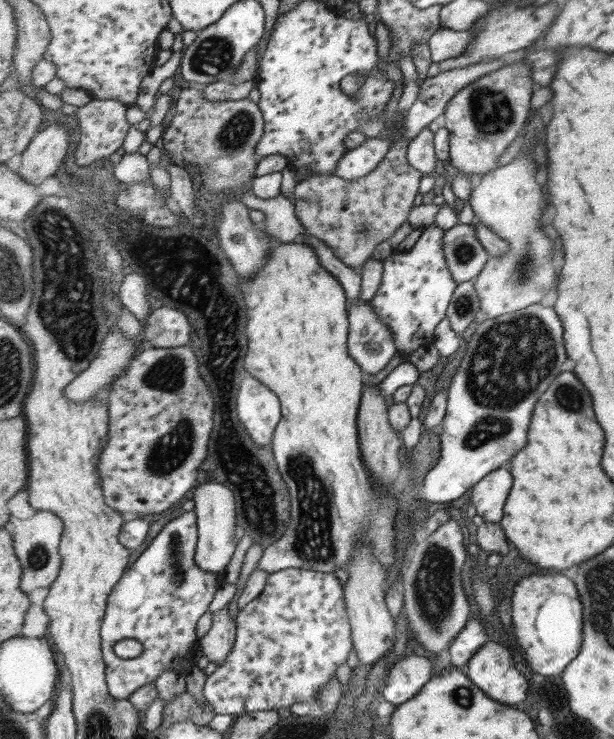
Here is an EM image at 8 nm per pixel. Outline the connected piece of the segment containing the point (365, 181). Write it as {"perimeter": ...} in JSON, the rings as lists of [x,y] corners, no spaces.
{"perimeter":[[[385,107],[377,117],[361,117],[359,132],[368,138],[385,141],[394,139],[392,148],[385,159],[370,174],[360,180],[346,180],[327,174],[316,174],[301,181],[293,194],[296,216],[307,231],[330,246],[333,252],[347,266],[359,268],[367,260],[373,260],[373,252],[381,242],[391,236],[409,220],[413,202],[420,193],[422,173],[408,160],[410,140],[403,135],[407,122],[407,112],[395,111],[389,120],[389,110]]]}

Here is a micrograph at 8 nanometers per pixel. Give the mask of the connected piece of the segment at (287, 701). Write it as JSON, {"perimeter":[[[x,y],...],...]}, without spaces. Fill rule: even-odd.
{"perimeter":[[[287,568],[279,572],[270,573],[267,578],[265,590],[249,605],[239,610],[236,623],[236,642],[228,654],[224,664],[217,666],[216,670],[207,676],[203,686],[204,696],[215,707],[217,714],[232,714],[235,717],[255,711],[276,711],[279,708],[293,707],[297,702],[311,702],[332,682],[333,676],[337,676],[339,666],[343,666],[351,656],[351,650],[354,648],[352,640],[351,620],[347,608],[347,589],[335,573],[317,572],[315,570],[305,570],[301,568]]]}

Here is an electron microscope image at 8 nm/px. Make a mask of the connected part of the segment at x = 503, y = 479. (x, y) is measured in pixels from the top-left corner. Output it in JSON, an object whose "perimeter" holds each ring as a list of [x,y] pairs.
{"perimeter":[[[503,466],[472,488],[471,501],[483,522],[502,522],[513,484],[513,473],[509,466]]]}

